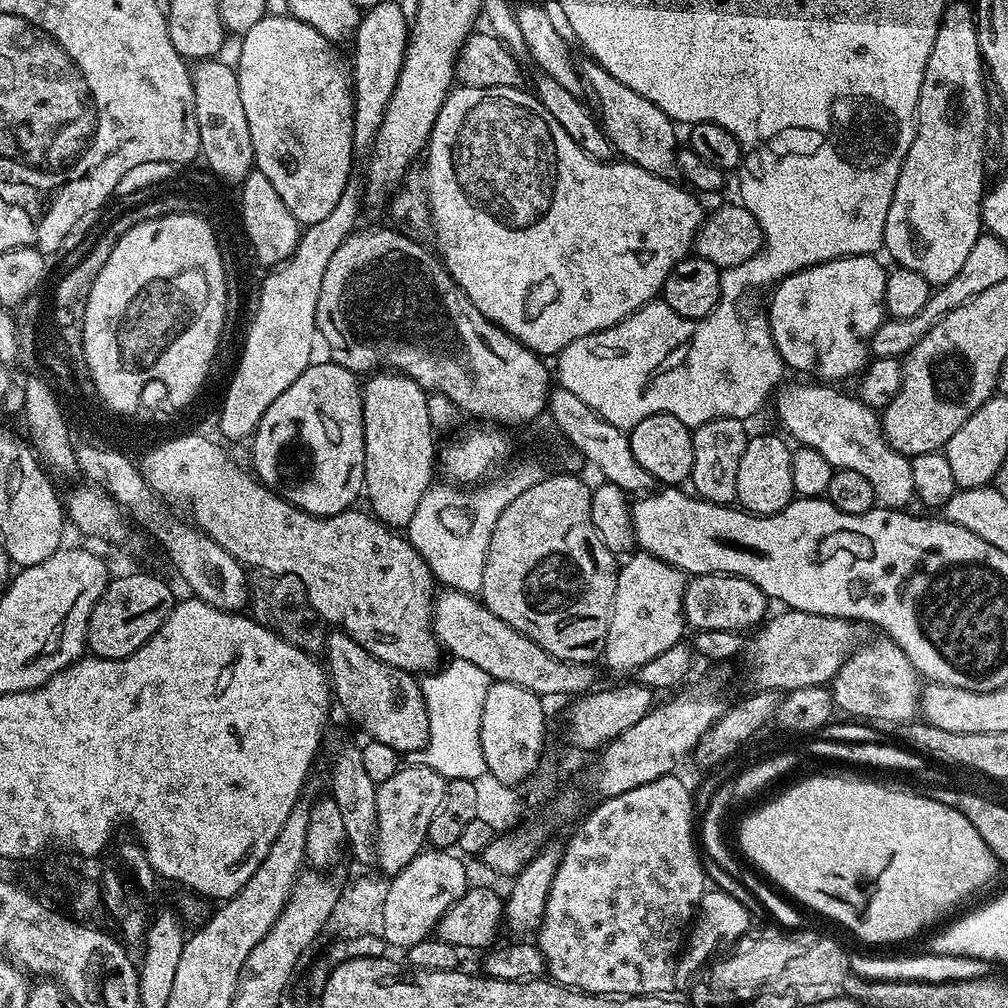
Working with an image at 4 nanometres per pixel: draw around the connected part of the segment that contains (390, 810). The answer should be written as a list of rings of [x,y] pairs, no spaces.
[[[413,763],[413,768],[400,766],[392,777],[377,783],[377,824],[375,863],[384,874],[401,872],[425,847],[430,830],[430,818],[442,802],[445,779],[423,764]]]

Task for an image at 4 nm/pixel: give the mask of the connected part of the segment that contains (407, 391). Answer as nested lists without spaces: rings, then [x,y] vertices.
[[[391,370],[369,375],[362,384],[363,495],[366,500],[368,496],[371,515],[393,530],[407,529],[422,494],[434,482],[432,468],[434,472],[438,464],[438,443],[427,410],[428,395],[418,382]]]

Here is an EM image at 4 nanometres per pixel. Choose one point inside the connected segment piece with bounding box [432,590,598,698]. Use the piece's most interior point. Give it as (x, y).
(464, 626)

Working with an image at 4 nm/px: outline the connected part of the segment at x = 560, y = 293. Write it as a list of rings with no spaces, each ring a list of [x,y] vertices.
[[[456,86],[449,91],[444,100],[442,110],[438,110],[438,118],[432,127],[428,139],[426,157],[428,156],[428,176],[426,175],[426,191],[428,193],[428,209],[432,211],[431,231],[436,231],[438,255],[444,268],[454,278],[466,298],[478,306],[478,310],[492,324],[497,324],[503,332],[509,332],[518,342],[522,342],[531,352],[541,358],[552,358],[562,351],[570,342],[578,342],[578,338],[586,338],[595,332],[606,330],[618,322],[634,314],[651,300],[663,293],[664,283],[674,270],[679,260],[685,260],[693,251],[696,242],[696,231],[706,219],[706,208],[700,205],[701,197],[687,187],[679,188],[676,180],[667,180],[658,174],[650,174],[650,170],[642,170],[642,166],[627,162],[609,162],[595,160],[542,106],[540,99],[531,91],[524,92],[523,87],[507,88],[466,88]]]

